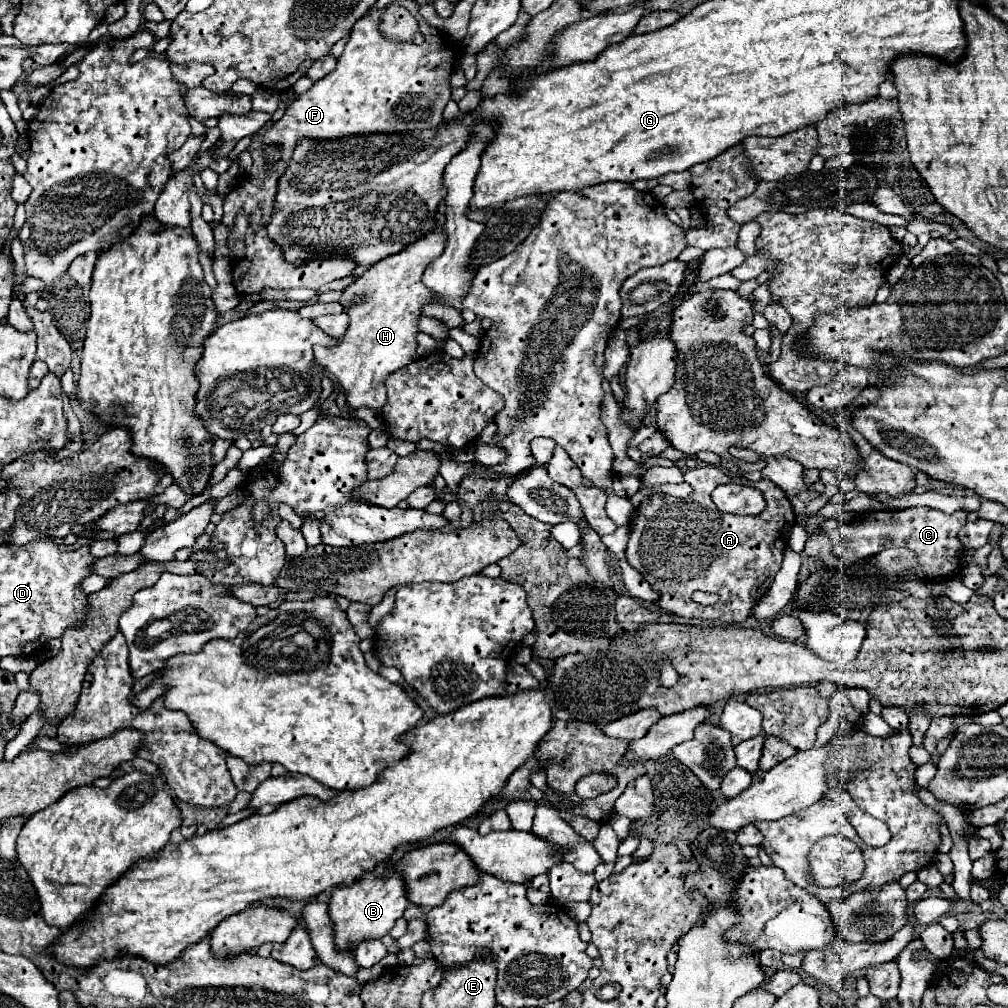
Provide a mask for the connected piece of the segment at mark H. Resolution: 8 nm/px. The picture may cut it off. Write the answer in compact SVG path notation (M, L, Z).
M436 226L404 250L370 266L342 292L340 304L350 316L350 328L338 346L314 346L314 356L316 362L346 390L346 402L354 410L362 406L380 410L386 404L386 378L418 358L418 318L426 304L438 300L438 296L424 286L422 274L426 266L444 252L444 244L446 232L442 226Z

